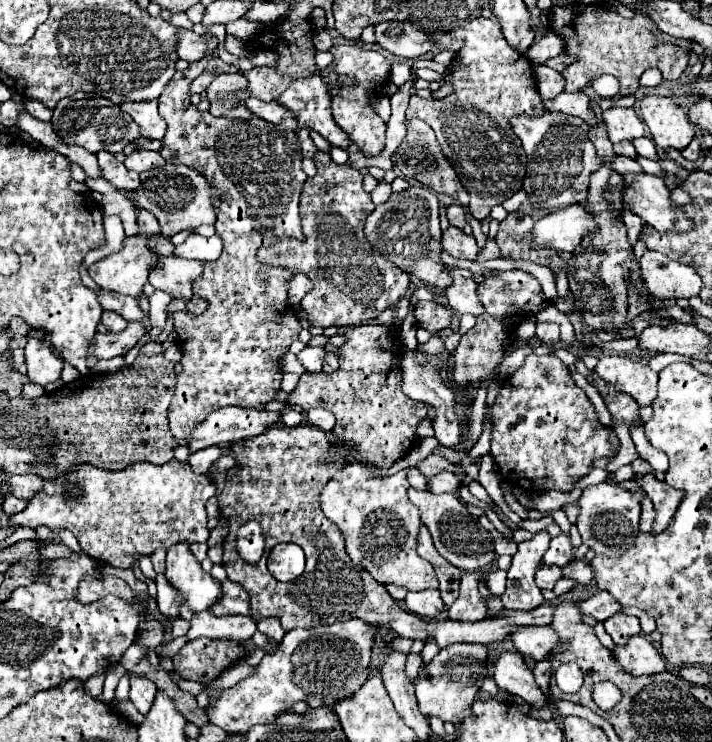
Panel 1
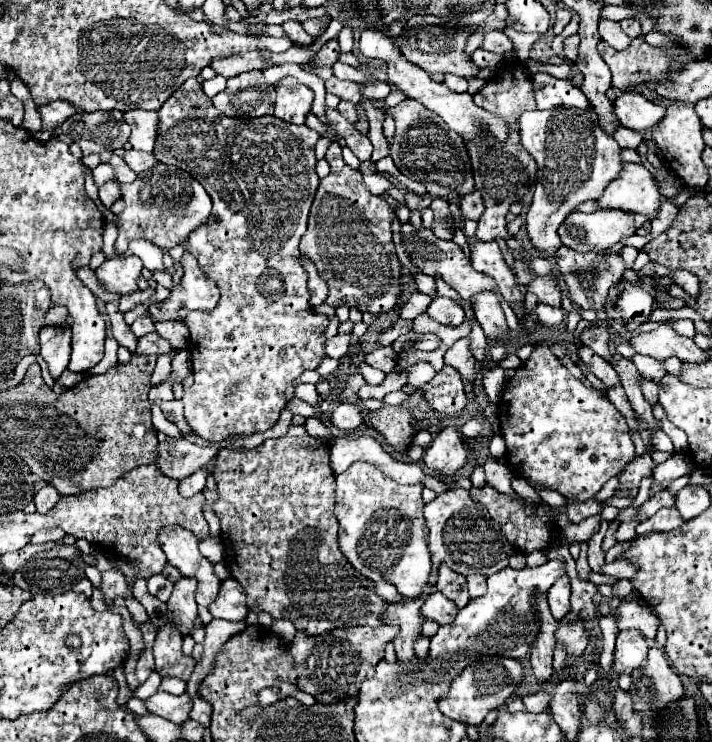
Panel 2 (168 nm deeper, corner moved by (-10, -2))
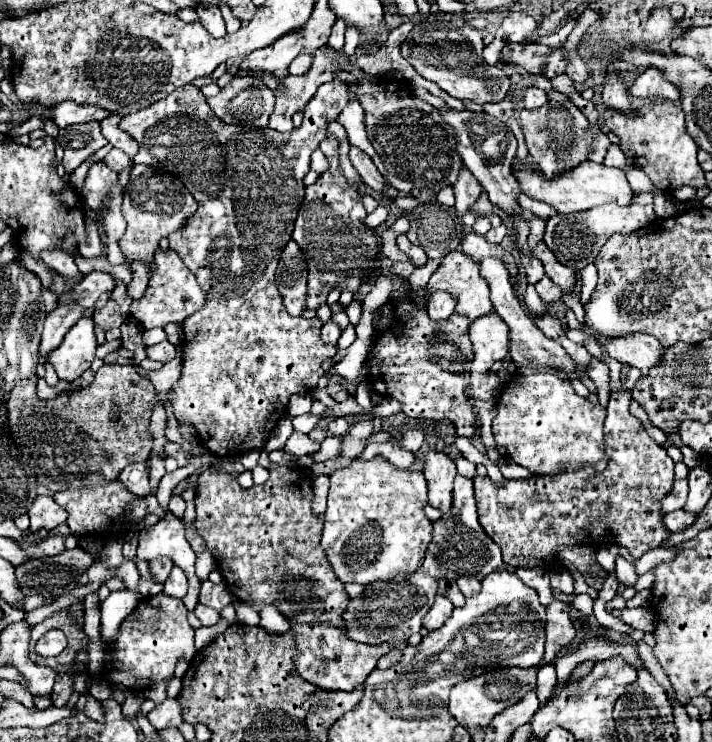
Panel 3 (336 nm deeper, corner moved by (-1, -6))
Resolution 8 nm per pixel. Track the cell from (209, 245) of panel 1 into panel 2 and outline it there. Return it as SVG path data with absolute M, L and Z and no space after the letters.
M182 255L182 279L178 285L172 285L170 297L164 303L156 303L148 309L154 323L160 321L182 321L190 311L212 311L218 305L220 291L214 281L210 281L194 255Z

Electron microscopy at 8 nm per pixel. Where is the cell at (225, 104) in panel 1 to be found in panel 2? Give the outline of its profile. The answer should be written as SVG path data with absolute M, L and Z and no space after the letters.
M250 71L250 73L238 75L238 77L232 77L228 81L228 87L222 93L218 93L212 99L212 103L226 117L264 117L264 115L272 115L272 111L274 111L274 99L276 99L274 85L270 85L264 79L262 71Z

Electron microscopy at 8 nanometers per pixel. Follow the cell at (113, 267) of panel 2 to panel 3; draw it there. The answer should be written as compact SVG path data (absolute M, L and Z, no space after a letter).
M91 271L83 275L83 279L73 287L73 299L83 307L93 307L101 293L111 293L115 289L115 279L103 271Z

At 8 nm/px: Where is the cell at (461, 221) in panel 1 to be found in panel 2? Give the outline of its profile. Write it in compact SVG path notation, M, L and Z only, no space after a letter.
M472 191L470 195L464 195L462 199L460 199L460 211L462 211L462 215L466 217L466 219L474 219L474 221L478 221L480 219L480 215L484 213L484 201L482 201L482 195L478 193L478 191Z

